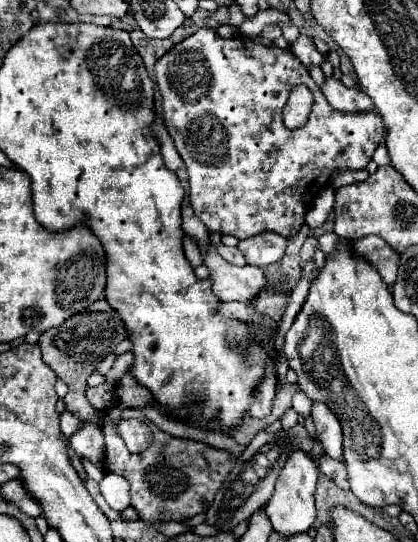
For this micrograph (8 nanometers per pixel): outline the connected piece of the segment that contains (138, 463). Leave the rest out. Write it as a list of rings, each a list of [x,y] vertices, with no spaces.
[[[129,408],[123,412],[121,418],[139,418],[145,422],[153,432],[153,442],[143,454],[133,454],[127,450],[123,438],[115,430],[113,420],[105,420],[103,436],[105,436],[105,454],[103,454],[103,468],[105,472],[113,472],[123,476],[131,486],[131,508],[139,514],[139,520],[155,524],[155,522],[185,522],[201,512],[213,502],[217,490],[221,488],[223,480],[235,466],[237,458],[225,450],[175,438],[171,434],[161,432],[153,422],[149,422],[141,410]]]

